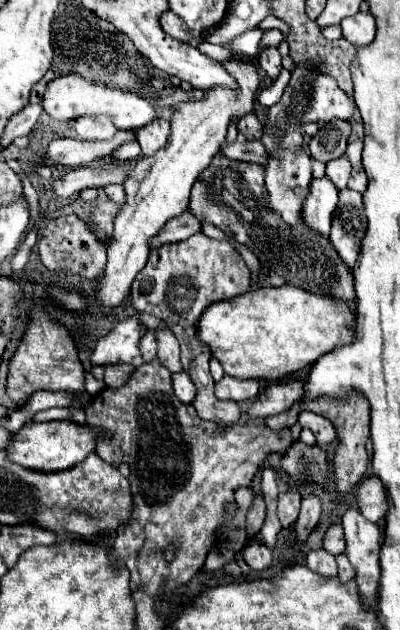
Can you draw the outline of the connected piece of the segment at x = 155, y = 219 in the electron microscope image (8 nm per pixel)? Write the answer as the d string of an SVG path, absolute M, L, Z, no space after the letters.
M224 62L226 70L238 80L238 90L212 88L202 100L178 104L172 116L172 134L166 148L158 150L150 158L138 158L128 180L124 182L126 204L114 220L114 236L108 244L108 264L106 272L98 284L98 298L104 312L118 306L130 292L132 280L144 268L148 260L148 240L158 234L158 230L174 216L180 216L188 208L190 188L198 174L208 168L212 156L218 152L226 138L226 128L232 118L240 118L254 108L254 98L258 92L260 76L252 62Z

